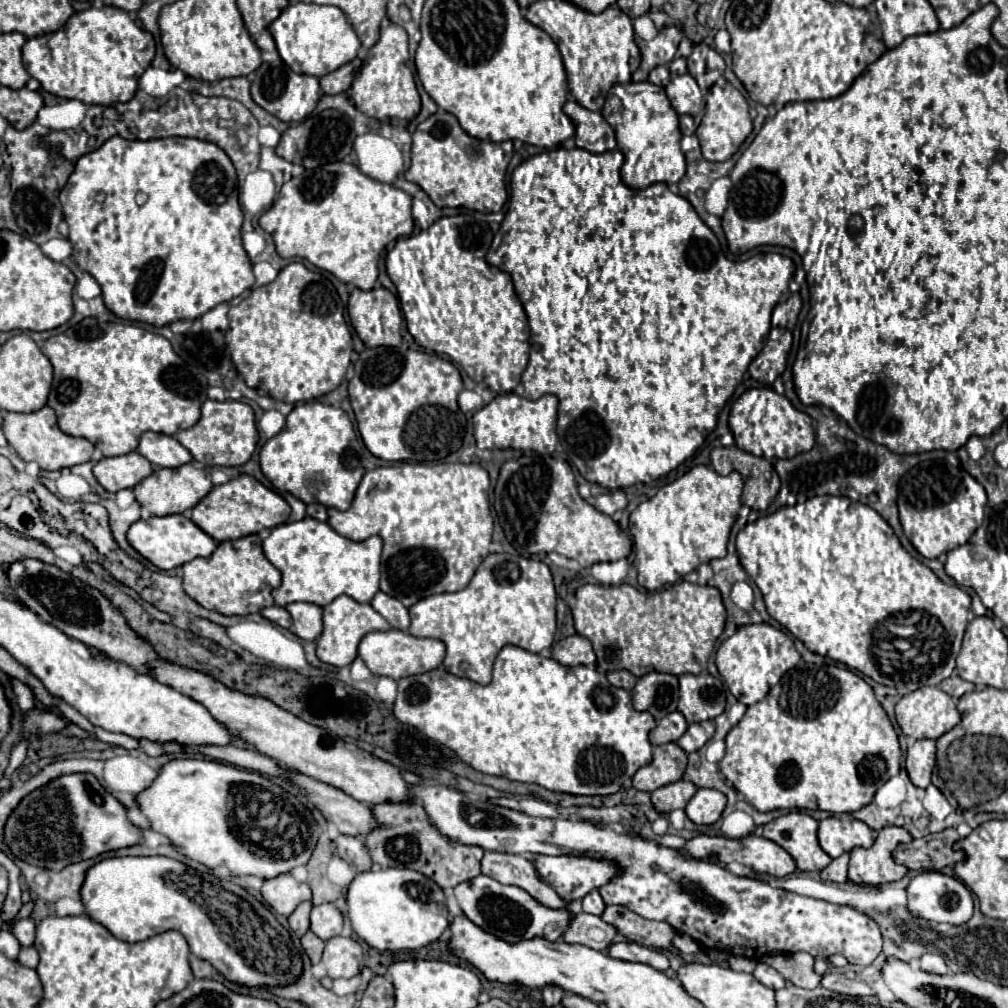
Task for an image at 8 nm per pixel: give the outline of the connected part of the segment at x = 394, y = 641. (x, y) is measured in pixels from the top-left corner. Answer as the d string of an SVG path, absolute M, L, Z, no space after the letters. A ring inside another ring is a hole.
M386 630L386 632L370 632L362 638L358 646L358 656L364 660L368 670L374 676L388 676L392 680L400 680L404 676L424 674L438 668L444 660L446 646L434 638L416 638L404 630Z

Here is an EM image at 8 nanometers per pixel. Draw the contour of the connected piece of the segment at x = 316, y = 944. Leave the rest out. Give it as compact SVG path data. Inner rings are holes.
M306 932L306 934L302 936L302 948L304 948L304 950L306 950L306 954L310 956L312 964L318 964L318 962L320 962L320 958L322 958L324 940L322 940L322 938L318 938L318 936L316 936L316 934L312 934L312 932Z

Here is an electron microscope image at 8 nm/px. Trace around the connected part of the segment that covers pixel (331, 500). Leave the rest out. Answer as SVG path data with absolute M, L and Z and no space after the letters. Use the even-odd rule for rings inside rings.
M304 402L288 414L284 430L264 444L260 450L260 468L274 488L294 494L304 504L318 502L326 508L348 510L366 472L360 454L362 448L356 440L352 420L342 408Z

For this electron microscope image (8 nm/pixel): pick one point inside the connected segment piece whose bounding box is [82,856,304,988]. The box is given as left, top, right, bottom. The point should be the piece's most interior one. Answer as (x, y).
(137, 897)

